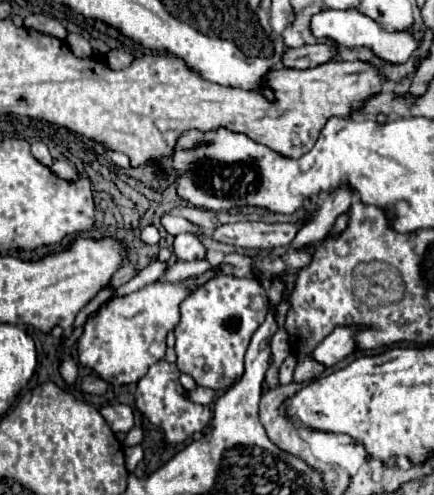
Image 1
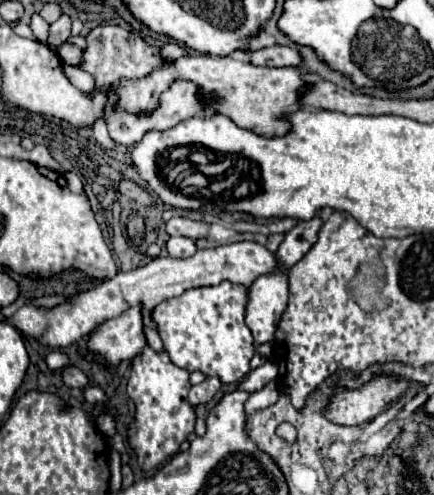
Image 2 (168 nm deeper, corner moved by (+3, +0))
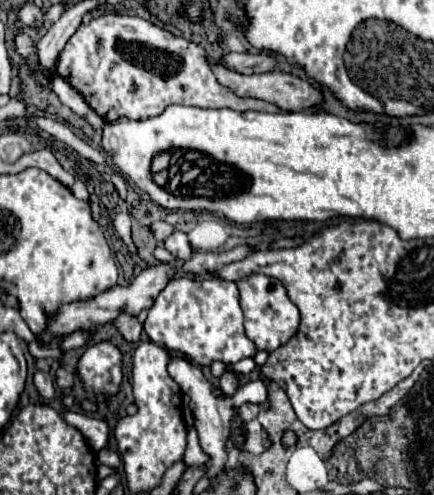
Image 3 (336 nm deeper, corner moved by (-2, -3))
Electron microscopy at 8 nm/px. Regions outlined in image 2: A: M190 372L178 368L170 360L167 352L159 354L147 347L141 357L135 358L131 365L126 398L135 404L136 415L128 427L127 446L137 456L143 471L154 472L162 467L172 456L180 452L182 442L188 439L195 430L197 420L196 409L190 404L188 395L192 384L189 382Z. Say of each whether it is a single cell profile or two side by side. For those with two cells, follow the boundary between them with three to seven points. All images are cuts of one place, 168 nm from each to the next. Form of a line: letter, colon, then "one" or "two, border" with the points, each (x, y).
A: one

